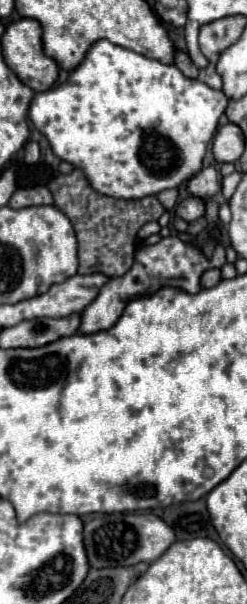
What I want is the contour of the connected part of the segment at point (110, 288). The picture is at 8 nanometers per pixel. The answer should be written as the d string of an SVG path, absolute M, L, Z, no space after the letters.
M176 236L162 238L154 246L146 244L140 250L136 250L136 254L134 254L134 266L124 276L108 280L102 286L100 294L96 296L96 300L90 306L84 308L84 312L80 314L82 322L80 322L78 334L94 334L94 332L100 332L100 330L108 330L122 316L122 310L126 308L126 304L130 300L134 300L136 296L154 294L162 286L168 286L170 280L172 280L174 288L184 288L186 292L196 294L196 292L202 290L202 286L200 286L202 274L206 270L210 270L210 268L222 268L224 262L226 262L226 256L224 256L224 246L222 244L218 244L214 248L212 258L206 258L200 248L196 248L192 244L186 244L180 238L176 238Z

